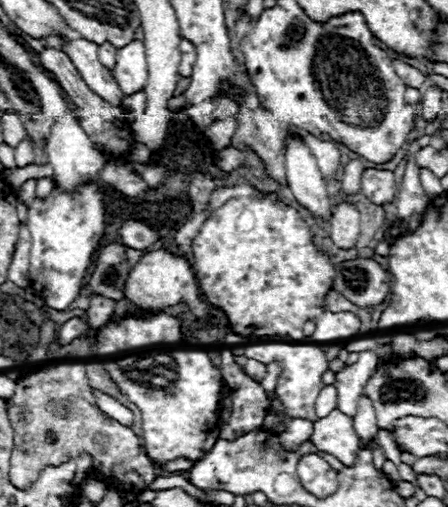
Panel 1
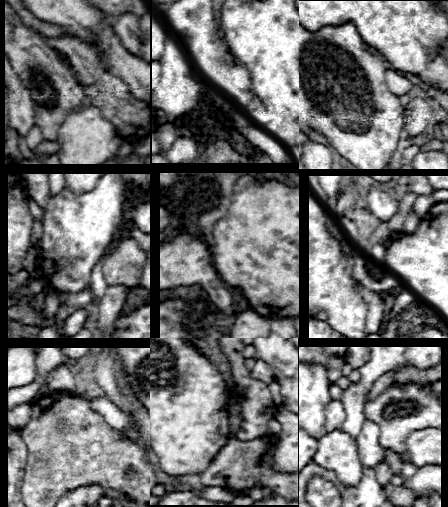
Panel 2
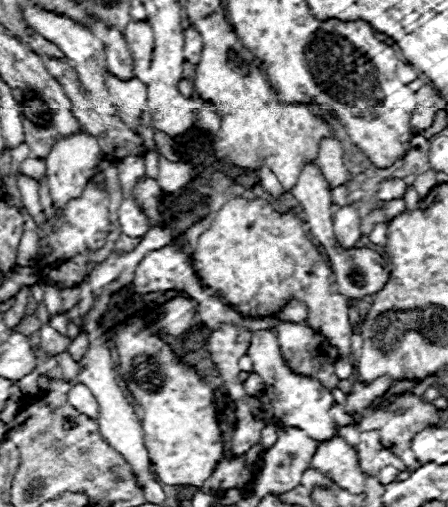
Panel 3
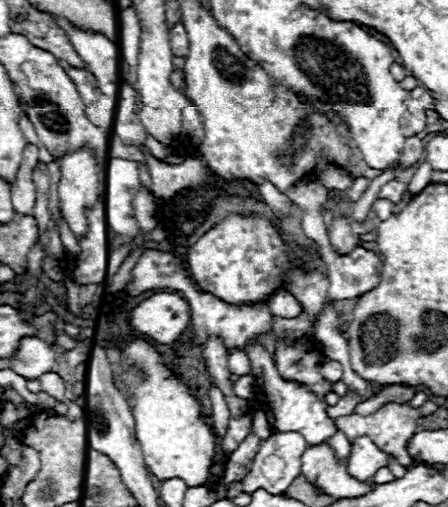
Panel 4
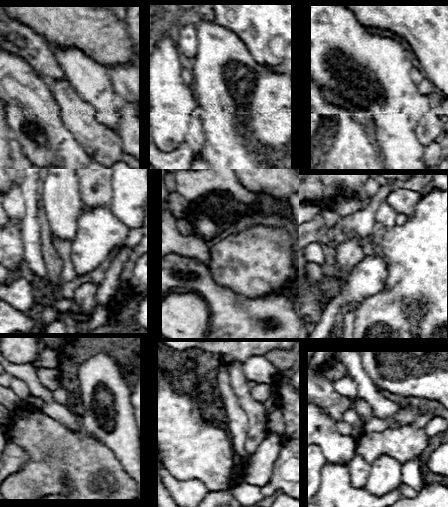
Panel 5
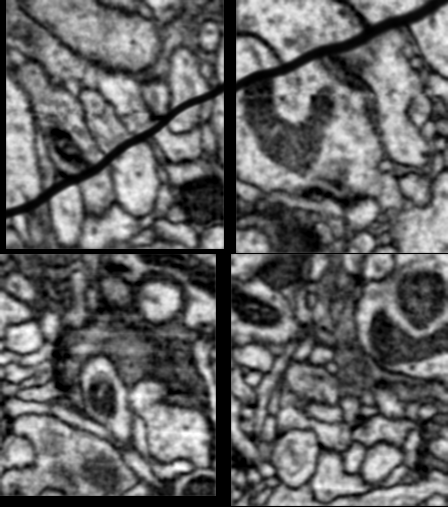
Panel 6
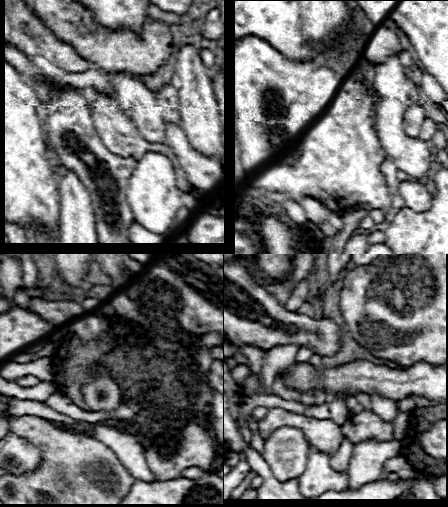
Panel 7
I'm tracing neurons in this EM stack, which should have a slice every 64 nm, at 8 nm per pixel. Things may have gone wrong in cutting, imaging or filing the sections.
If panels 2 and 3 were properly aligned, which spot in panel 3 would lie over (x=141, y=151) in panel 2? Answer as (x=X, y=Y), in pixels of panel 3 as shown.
(x=125, y=169)

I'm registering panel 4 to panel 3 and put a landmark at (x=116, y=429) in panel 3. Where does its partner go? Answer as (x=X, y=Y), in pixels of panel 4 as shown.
(x=104, y=428)

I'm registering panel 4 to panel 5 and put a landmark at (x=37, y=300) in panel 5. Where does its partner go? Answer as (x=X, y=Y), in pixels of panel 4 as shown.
(x=51, y=307)

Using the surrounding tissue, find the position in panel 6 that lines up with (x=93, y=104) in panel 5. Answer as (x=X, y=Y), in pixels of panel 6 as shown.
(x=114, y=103)

